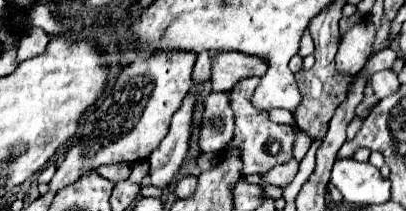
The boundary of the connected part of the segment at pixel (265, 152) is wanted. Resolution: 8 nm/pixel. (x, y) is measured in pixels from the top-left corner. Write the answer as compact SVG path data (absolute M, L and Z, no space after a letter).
M249 77L239 81L235 89L231 89L231 107L235 111L235 137L231 139L229 147L239 147L241 149L241 159L243 159L243 175L257 173L263 175L275 165L287 163L293 159L293 141L295 141L295 131L291 125L279 125L269 119L265 111L255 109L251 97L253 91L259 85L259 77Z

